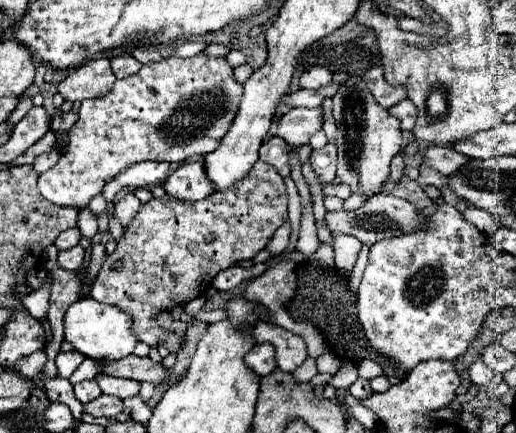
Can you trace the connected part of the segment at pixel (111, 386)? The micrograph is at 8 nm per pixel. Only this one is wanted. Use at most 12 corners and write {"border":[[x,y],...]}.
{"border":[[99,375],[105,395],[119,399],[135,397],[141,383],[123,377]]}

